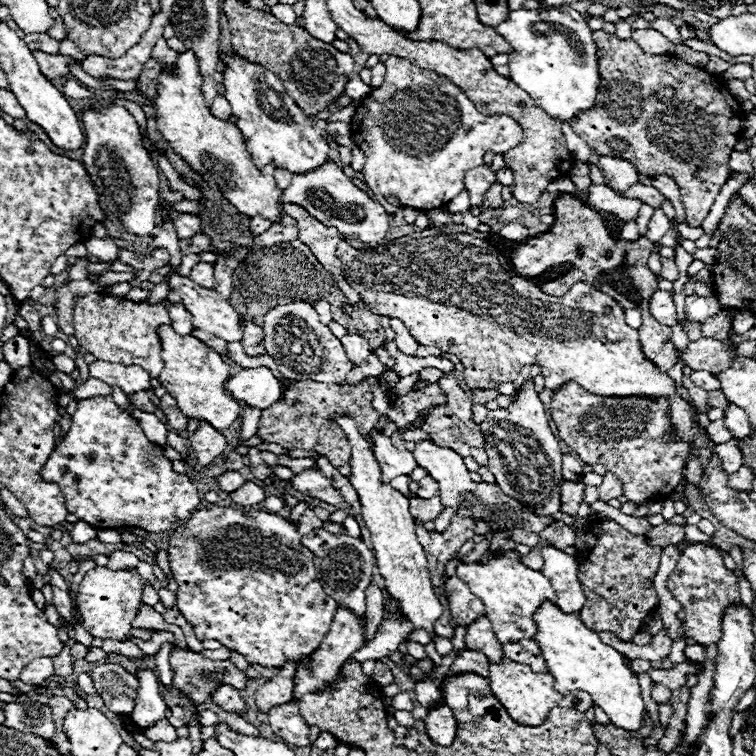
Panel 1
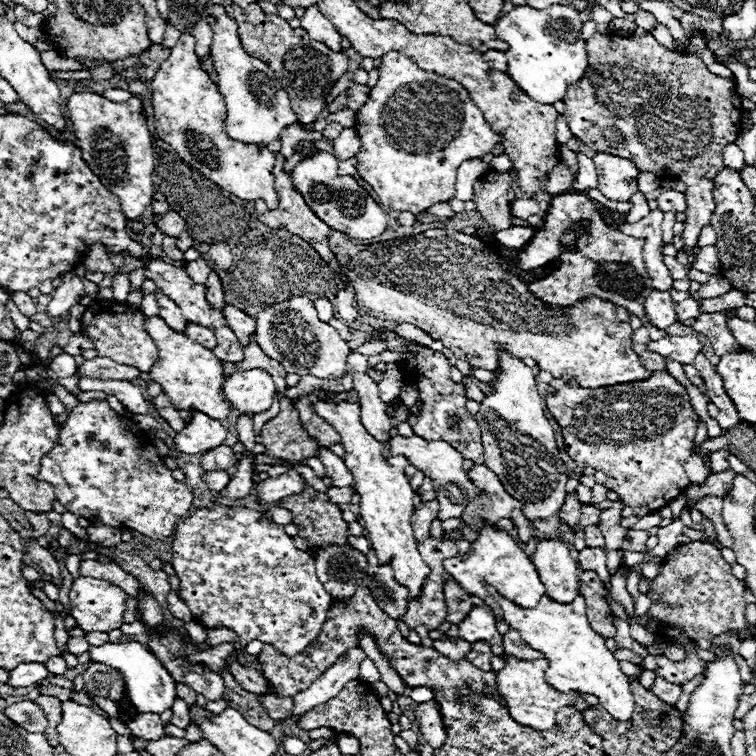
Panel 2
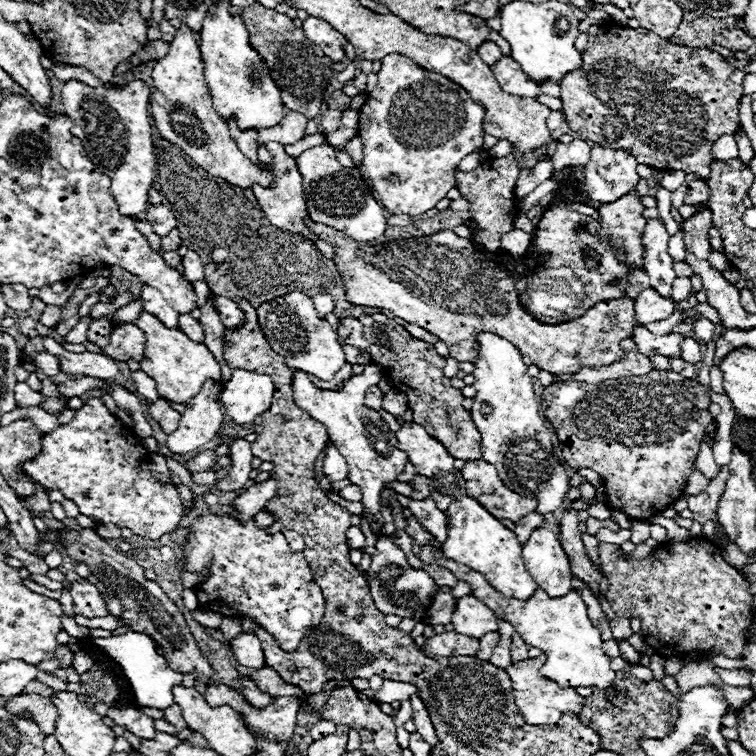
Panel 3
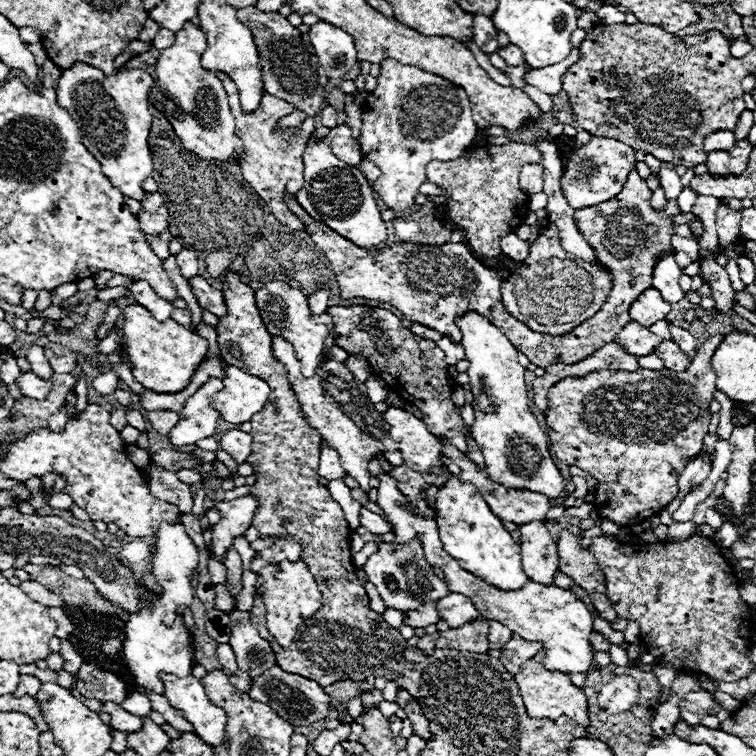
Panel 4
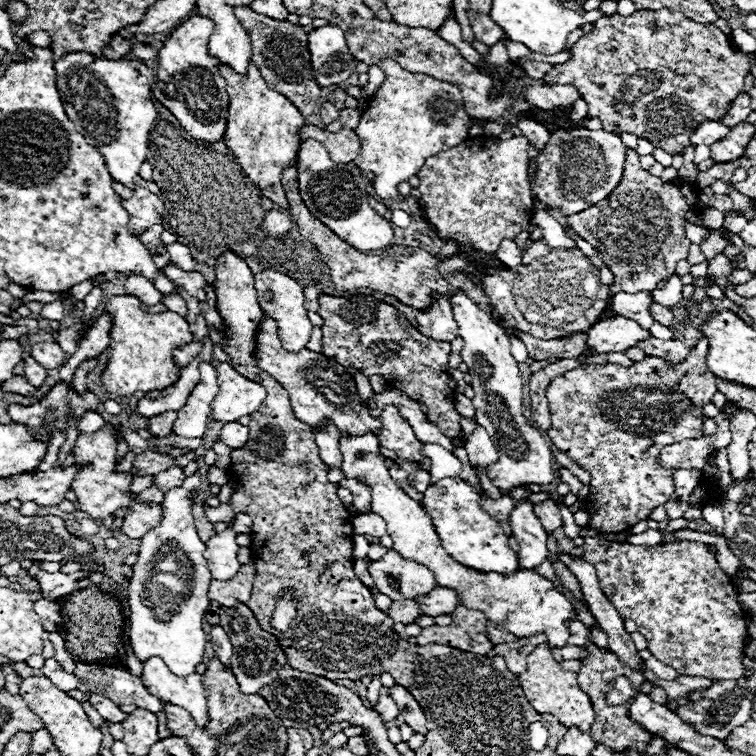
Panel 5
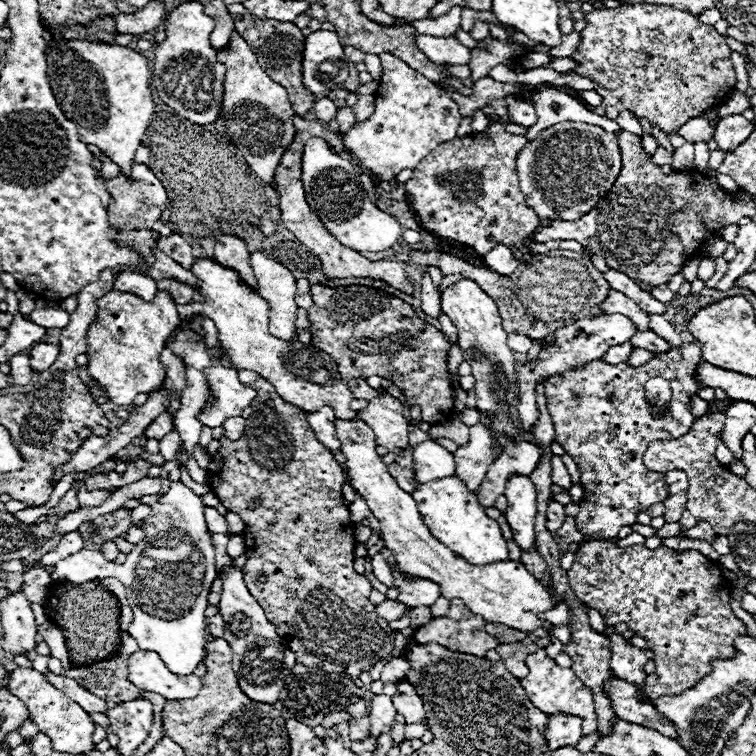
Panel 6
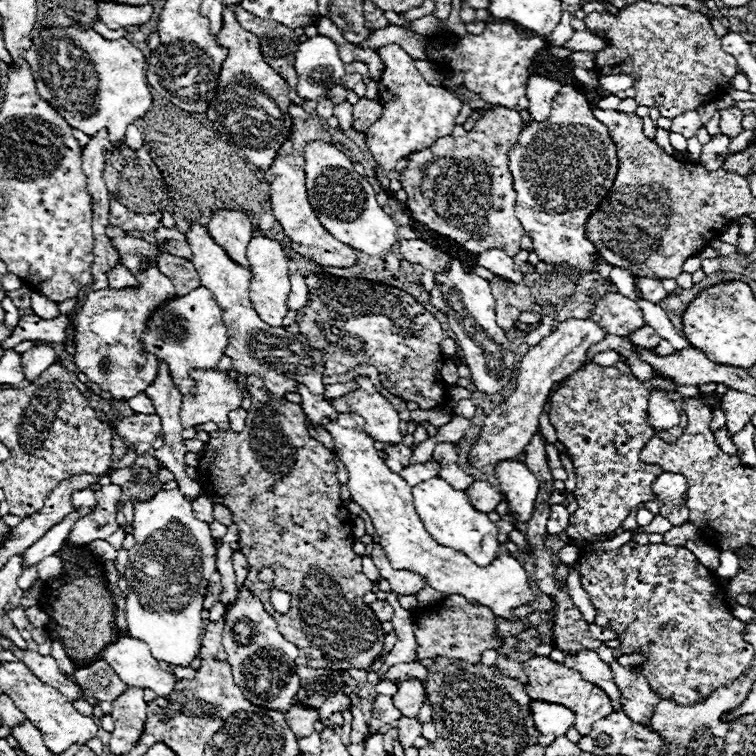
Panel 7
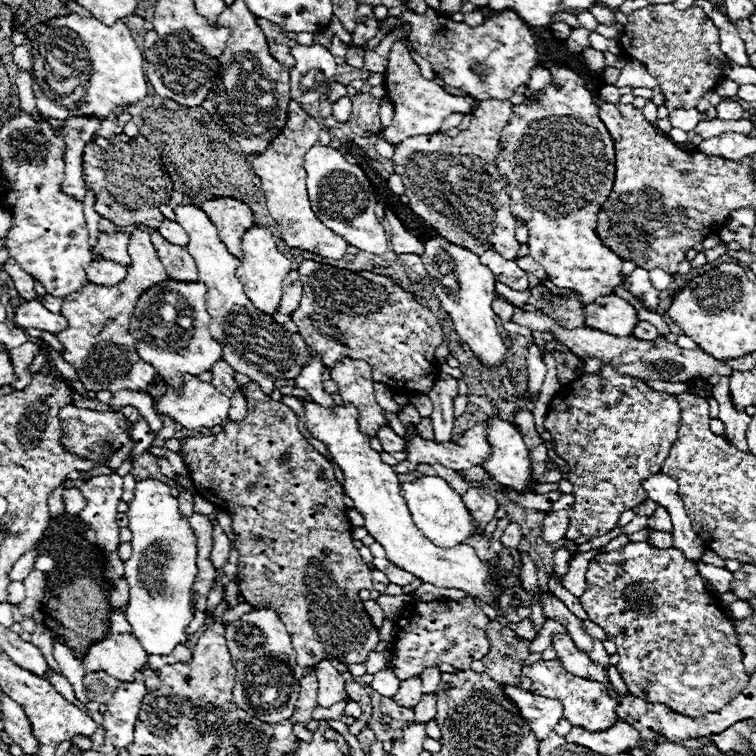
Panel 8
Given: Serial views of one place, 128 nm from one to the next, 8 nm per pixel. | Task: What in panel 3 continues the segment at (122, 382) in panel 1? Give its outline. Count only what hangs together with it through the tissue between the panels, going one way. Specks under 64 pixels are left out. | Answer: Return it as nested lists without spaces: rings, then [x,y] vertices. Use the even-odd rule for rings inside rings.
[[[46,336],[44,338],[44,348],[46,352],[52,352],[54,356],[60,356],[60,370],[70,376],[90,376],[90,378],[114,378],[118,374],[118,364],[104,354],[94,354],[94,352],[68,352],[58,344],[54,338]]]

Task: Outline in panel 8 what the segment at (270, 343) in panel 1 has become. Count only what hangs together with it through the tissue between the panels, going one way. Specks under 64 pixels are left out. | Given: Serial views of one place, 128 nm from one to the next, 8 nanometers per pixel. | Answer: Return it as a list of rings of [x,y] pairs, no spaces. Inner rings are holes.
[[[252,224],[248,232],[244,232],[242,236],[242,264],[236,270],[236,276],[240,276],[248,298],[252,300],[252,304],[256,304],[260,312],[266,314],[276,312],[276,306],[282,298],[282,282],[290,270],[292,270],[292,262],[278,250],[276,238],[264,226]]]

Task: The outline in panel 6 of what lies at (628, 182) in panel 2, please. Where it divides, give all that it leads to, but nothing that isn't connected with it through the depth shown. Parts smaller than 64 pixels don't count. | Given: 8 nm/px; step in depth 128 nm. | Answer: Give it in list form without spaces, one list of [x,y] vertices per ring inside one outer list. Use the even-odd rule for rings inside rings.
[[[560,122],[542,130],[516,156],[516,174],[538,218],[574,222],[588,214],[616,182],[622,160],[616,134],[584,122]]]

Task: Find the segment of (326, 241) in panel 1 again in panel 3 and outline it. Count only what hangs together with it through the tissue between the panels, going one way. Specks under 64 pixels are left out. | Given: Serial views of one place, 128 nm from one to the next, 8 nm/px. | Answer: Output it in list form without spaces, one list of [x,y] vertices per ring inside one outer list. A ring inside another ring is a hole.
[[[268,142],[268,144],[266,144],[266,150],[268,150],[270,156],[272,156],[272,182],[274,182],[274,186],[272,186],[272,188],[264,188],[264,186],[260,186],[260,184],[254,184],[254,186],[252,186],[254,196],[256,196],[258,204],[262,206],[262,212],[266,214],[266,218],[268,218],[274,226],[278,226],[278,228],[282,228],[282,230],[288,230],[288,232],[294,232],[294,234],[302,234],[304,238],[310,238],[310,240],[316,244],[316,248],[322,250],[322,254],[324,254],[326,258],[334,258],[334,256],[332,256],[332,254],[334,254],[334,252],[332,252],[332,246],[330,246],[328,242],[320,240],[318,236],[314,236],[312,230],[304,224],[304,218],[308,218],[308,210],[306,210],[306,200],[304,200],[304,192],[302,192],[302,176],[300,176],[300,172],[298,172],[296,158],[288,156],[286,150],[284,150],[284,146],[282,146],[280,142]]]

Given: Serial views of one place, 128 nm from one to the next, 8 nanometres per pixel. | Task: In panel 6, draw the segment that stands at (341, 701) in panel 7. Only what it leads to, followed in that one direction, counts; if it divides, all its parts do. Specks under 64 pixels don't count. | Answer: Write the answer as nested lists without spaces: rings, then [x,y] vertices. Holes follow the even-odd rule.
[[[330,712],[324,720],[322,720],[322,726],[324,728],[332,728],[332,726],[336,726],[336,724],[340,724],[340,722],[348,722],[350,720],[350,716],[348,716],[348,712]]]

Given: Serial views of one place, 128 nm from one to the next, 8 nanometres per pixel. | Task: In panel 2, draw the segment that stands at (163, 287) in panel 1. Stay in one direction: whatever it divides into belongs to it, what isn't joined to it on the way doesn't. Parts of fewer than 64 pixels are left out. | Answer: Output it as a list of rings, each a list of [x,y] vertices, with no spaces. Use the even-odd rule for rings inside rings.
[[[148,294],[148,296],[144,296],[144,300],[142,300],[142,304],[138,306],[146,316],[158,316],[158,304],[156,304],[156,298],[154,298],[154,294]]]

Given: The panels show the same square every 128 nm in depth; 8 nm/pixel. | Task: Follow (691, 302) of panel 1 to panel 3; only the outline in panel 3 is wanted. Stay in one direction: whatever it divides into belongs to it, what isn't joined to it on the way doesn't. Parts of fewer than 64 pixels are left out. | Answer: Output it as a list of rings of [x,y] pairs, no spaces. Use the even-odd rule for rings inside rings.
[[[674,312],[672,318],[668,318],[668,320],[664,320],[664,322],[650,322],[646,328],[648,328],[650,332],[656,332],[656,334],[668,334],[668,332],[672,332],[672,328],[674,328],[676,324],[680,324],[680,322],[682,322],[680,312]]]

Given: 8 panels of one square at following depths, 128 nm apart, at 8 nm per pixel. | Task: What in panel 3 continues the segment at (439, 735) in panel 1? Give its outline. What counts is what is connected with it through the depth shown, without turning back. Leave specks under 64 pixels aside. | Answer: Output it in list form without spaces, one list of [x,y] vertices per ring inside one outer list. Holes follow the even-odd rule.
[[[410,696],[408,698],[410,704],[412,704],[412,710],[414,710],[414,724],[416,724],[416,732],[430,744],[430,746],[436,746],[438,744],[438,736],[436,736],[436,730],[432,726],[432,720],[430,720],[430,714],[424,706],[424,702],[418,698],[418,696]]]

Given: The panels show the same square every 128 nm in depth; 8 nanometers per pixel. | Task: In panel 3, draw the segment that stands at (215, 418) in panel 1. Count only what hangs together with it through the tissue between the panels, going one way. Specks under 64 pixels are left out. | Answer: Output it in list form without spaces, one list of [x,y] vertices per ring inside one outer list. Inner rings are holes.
[[[140,312],[134,324],[146,332],[144,360],[140,360],[140,370],[156,380],[158,396],[170,402],[186,404],[192,396],[196,396],[196,392],[200,392],[206,380],[220,380],[220,364],[212,352],[204,344],[190,340],[180,328],[166,328],[156,316],[148,312]]]

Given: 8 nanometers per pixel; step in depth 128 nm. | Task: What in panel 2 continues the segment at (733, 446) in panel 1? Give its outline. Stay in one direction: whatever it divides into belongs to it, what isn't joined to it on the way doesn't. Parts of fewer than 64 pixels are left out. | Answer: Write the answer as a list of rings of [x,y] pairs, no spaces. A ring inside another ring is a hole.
[[[710,454],[708,456],[708,466],[712,472],[724,472],[730,468],[728,460],[726,460],[726,454]]]

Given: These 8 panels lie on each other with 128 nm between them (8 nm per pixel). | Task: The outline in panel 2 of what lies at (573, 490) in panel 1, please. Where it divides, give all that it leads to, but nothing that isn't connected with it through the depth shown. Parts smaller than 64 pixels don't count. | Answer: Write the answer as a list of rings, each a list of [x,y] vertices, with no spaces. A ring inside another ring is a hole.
[[[572,494],[566,496],[566,502],[564,502],[564,506],[560,508],[558,518],[560,518],[564,524],[568,524],[572,530],[576,528],[578,520],[580,520],[580,502],[578,502],[576,496],[572,496]]]

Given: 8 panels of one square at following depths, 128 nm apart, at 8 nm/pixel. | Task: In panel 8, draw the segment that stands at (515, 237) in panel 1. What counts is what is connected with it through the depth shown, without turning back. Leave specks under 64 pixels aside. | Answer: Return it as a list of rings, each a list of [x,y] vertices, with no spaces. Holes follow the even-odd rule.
[[[494,250],[484,252],[480,260],[494,272],[498,282],[506,284],[512,290],[528,290],[528,272],[518,268],[514,260],[506,260]]]

